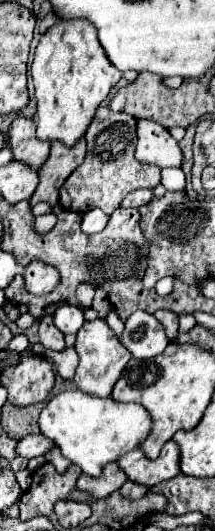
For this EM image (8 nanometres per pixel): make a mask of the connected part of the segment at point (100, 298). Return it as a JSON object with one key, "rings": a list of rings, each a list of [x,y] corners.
{"rings":[[[102,287],[95,290],[92,307],[98,312],[98,318],[103,319],[109,312],[111,304],[107,298],[107,294]]]}

